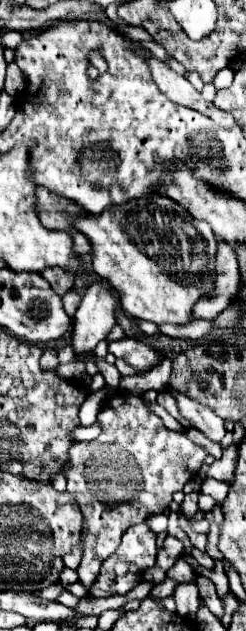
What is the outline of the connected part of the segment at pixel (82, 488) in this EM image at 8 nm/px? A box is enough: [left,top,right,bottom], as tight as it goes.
[66,393,204,589]

